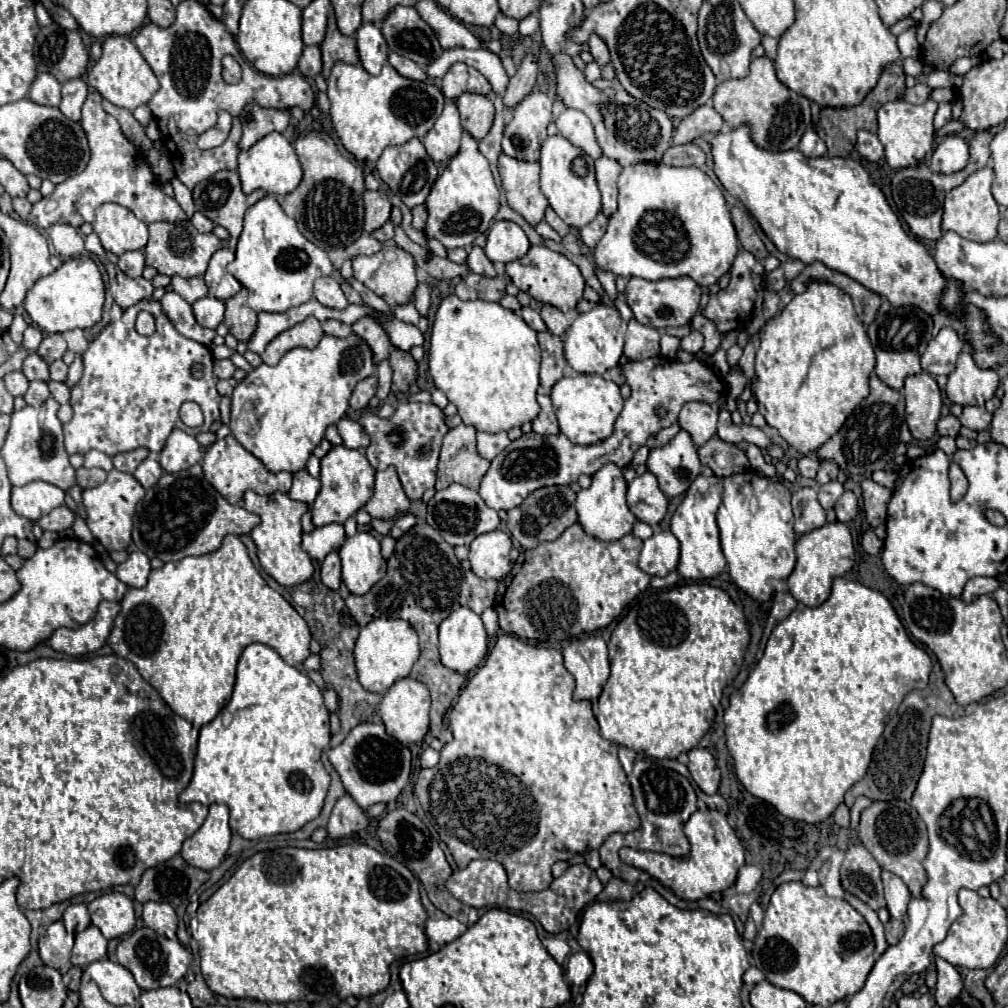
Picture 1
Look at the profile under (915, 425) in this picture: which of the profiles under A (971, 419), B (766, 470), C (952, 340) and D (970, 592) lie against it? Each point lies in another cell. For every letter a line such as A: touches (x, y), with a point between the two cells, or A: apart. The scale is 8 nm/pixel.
A: apart
B: apart
C: touches (929, 373)
D: apart

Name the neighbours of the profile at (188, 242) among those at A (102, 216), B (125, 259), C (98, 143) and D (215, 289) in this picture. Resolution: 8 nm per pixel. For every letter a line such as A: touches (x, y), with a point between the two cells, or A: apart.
A: touches (148, 237)
B: touches (144, 257)
C: touches (166, 221)
D: touches (209, 261)

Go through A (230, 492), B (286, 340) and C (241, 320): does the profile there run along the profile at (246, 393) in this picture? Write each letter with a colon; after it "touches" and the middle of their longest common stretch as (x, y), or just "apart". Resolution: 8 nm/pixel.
A: touches (258, 457)
B: touches (292, 349)
C: apart

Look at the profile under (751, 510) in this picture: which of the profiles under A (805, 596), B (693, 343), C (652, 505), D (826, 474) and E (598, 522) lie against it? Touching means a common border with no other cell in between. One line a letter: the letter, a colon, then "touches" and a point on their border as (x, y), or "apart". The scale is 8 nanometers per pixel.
A: touches (795, 560)
B: apart
C: apart
D: apart
E: apart

